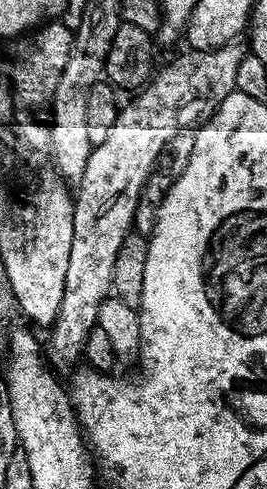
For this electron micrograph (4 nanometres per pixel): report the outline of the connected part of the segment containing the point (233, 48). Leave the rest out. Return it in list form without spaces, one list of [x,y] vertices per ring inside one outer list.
[[[235,41],[219,46],[217,50],[193,48],[189,54],[178,55],[135,95],[137,98],[128,107],[125,105],[121,109],[106,140],[93,146],[86,160],[86,172],[82,172],[82,180],[74,190],[74,244],[70,244],[66,264],[62,308],[50,327],[52,335],[48,342],[46,338],[46,358],[53,367],[57,366],[57,371],[74,365],[76,361],[79,363],[84,357],[84,345],[96,327],[98,308],[102,308],[112,294],[118,248],[122,248],[122,240],[133,233],[132,221],[140,193],[156,169],[156,161],[180,131],[192,130],[211,119],[222,100],[236,89],[238,66],[246,55],[245,47],[243,49],[240,45]]]

